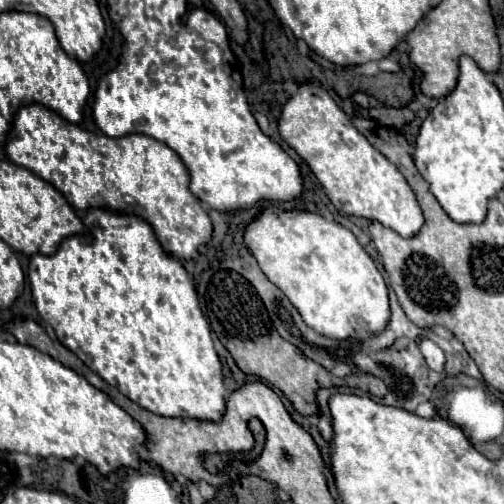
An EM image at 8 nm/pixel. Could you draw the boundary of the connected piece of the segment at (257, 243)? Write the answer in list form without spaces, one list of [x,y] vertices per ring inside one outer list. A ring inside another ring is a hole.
[[[265,208],[265,212],[247,226],[245,244],[257,258],[263,274],[291,300],[305,324],[317,334],[333,340],[367,340],[381,334],[389,324],[389,288],[371,256],[341,224],[327,222],[315,212],[283,212],[279,208]]]

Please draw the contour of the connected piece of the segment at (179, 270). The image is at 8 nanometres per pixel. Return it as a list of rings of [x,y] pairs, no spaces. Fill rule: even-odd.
[[[91,208],[83,222],[87,234],[65,238],[51,256],[31,256],[27,276],[41,319],[55,330],[63,346],[141,408],[161,416],[219,422],[227,400],[223,366],[199,308],[197,292],[181,262],[165,254],[151,226],[137,216]]]

